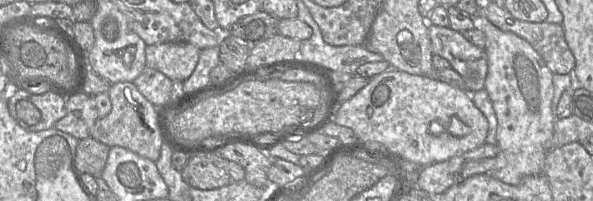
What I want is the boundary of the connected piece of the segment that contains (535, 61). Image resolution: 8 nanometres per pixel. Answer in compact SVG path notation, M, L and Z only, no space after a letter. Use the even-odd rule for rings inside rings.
M471 16L475 27L480 28L486 36L485 51L488 59L488 73L485 89L492 101L497 116L497 144L507 159L507 165L494 172L486 172L496 179L510 185L518 184L524 177L544 173L544 163L549 152L549 140L553 135L556 117L552 111L554 96L553 73L542 57L523 38L518 35L502 31L484 16Z

